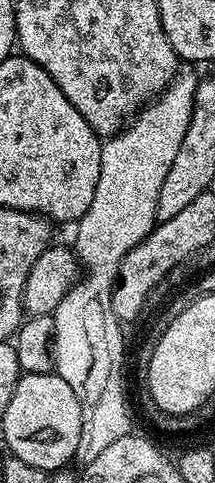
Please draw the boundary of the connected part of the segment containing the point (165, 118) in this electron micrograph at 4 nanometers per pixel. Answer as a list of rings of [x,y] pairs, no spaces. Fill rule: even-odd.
[[[184,66],[159,97],[136,113],[127,126],[100,146],[100,173],[90,210],[75,225],[74,251],[83,275],[58,302],[54,318],[54,371],[78,394],[82,406],[82,438],[76,451],[81,465],[94,462],[118,438],[133,431],[128,400],[124,397],[124,332],[121,321],[112,313],[112,289],[120,263],[138,242],[156,227],[158,190],[170,171],[170,162],[182,146],[186,126],[190,126],[192,99],[198,75],[192,66]]]

